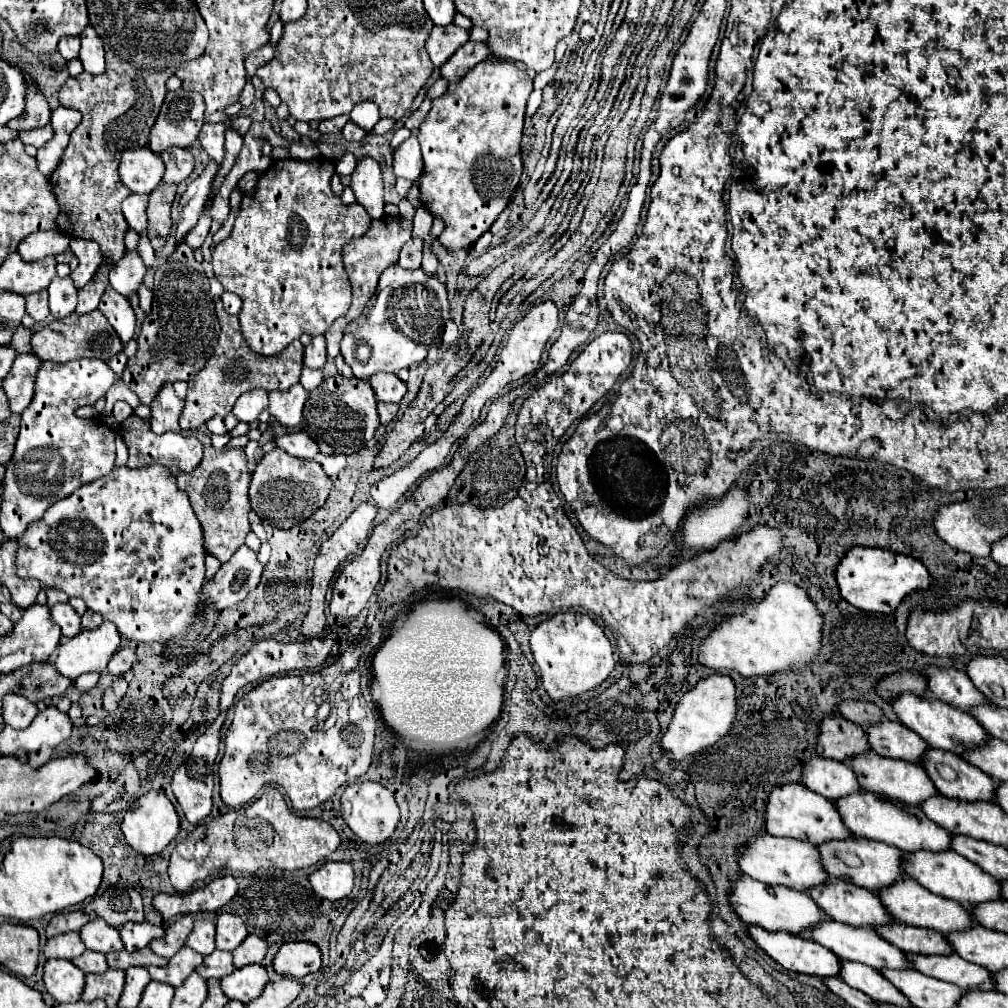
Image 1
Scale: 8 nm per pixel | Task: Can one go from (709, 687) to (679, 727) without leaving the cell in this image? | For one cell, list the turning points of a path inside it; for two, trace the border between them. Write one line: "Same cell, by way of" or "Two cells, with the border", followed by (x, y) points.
Same cell, by way of (695, 709)

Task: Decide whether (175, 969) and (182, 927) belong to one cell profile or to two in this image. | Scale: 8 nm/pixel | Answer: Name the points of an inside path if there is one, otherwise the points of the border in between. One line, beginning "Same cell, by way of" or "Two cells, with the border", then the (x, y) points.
Two cells, with the border (168, 959), (172, 959), (186, 945)

